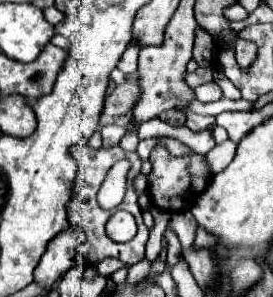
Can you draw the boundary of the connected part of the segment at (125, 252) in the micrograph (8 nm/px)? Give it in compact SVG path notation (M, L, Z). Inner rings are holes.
M76 144L72 146L72 156L78 160L80 164L80 172L78 172L78 178L76 178L76 186L74 186L74 194L72 194L72 200L68 202L66 210L68 210L68 220L72 224L72 228L76 232L80 232L84 236L82 244L80 244L80 256L84 260L88 260L90 264L98 264L100 260L104 258L118 258L122 262L128 262L128 264L136 264L144 258L144 248L146 248L146 242L148 242L148 228L144 226L142 222L142 210L138 206L138 196L136 196L136 188L134 188L134 180L136 176L140 174L140 168L142 168L142 160L138 156L138 152L126 152L122 150L118 144L112 146L112 148L100 148L100 150L94 150L90 148L88 144ZM122 158L128 158L132 162L132 168L130 168L130 174L128 174L128 192L126 192L126 198L124 202L118 206L120 210L126 210L130 212L132 216L136 216L136 222L140 224L138 226L138 234L136 238L132 238L130 242L124 242L124 244L118 244L114 240L110 240L104 232L104 226L106 226L106 220L112 216L112 210L102 210L96 202L96 192L102 184L102 180L106 178L108 170L112 168L112 164L116 160L122 160Z

